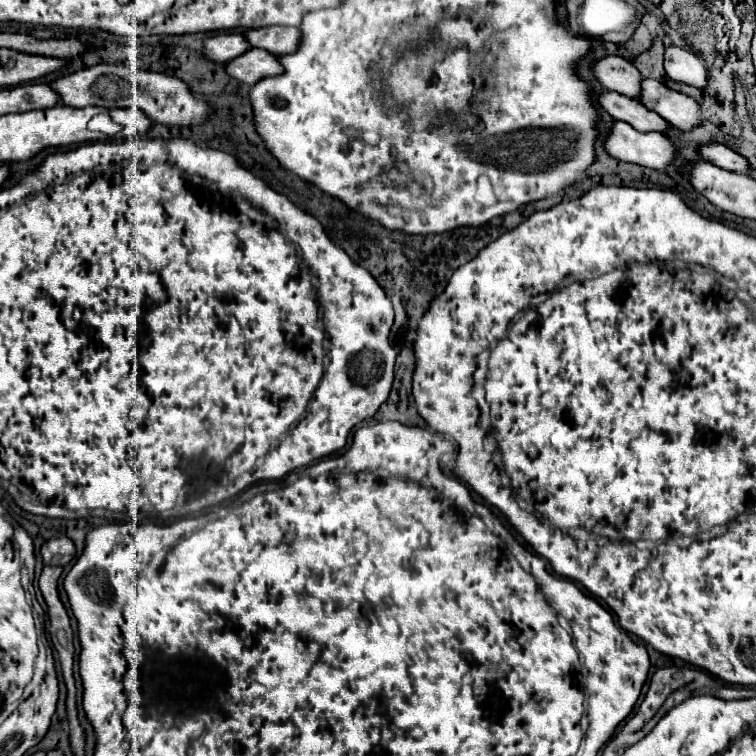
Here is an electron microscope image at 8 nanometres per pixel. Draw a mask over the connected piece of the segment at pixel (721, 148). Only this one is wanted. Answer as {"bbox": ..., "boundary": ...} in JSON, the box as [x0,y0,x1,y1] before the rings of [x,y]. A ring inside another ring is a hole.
{"bbox":[700,144,752,172],"boundary":[[[706,144],[700,148],[700,154],[704,156],[704,160],[716,164],[718,168],[730,170],[730,172],[750,172],[752,170],[750,162],[744,156],[740,156],[738,152],[730,150],[724,144]]]}

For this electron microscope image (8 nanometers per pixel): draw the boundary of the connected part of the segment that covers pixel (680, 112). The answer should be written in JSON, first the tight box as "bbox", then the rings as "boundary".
{"bbox":[640,80,702,132],"boundary":[[[644,80],[640,102],[684,132],[690,132],[702,124],[698,100],[676,92],[658,80]]]}

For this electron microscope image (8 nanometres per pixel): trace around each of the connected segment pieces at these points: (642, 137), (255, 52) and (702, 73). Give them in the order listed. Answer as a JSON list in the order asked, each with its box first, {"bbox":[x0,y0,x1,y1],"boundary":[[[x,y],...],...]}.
[{"bbox":[606,122,678,170],"boundary":[[[614,122],[606,150],[616,160],[654,170],[666,170],[678,156],[678,148],[666,136],[658,132],[638,132],[626,122]]]},{"bbox":[224,48,282,86],"boundary":[[[250,48],[248,52],[236,56],[234,60],[228,60],[224,68],[230,78],[248,86],[256,84],[256,80],[264,76],[276,76],[278,72],[282,72],[278,58],[260,48]]]},{"bbox":[664,46,708,88],"boundary":[[[678,46],[666,48],[664,68],[666,68],[668,78],[672,78],[676,82],[690,84],[696,88],[708,86],[708,72],[704,68],[702,58],[698,58],[696,54],[688,52],[688,50],[682,50]]]}]

